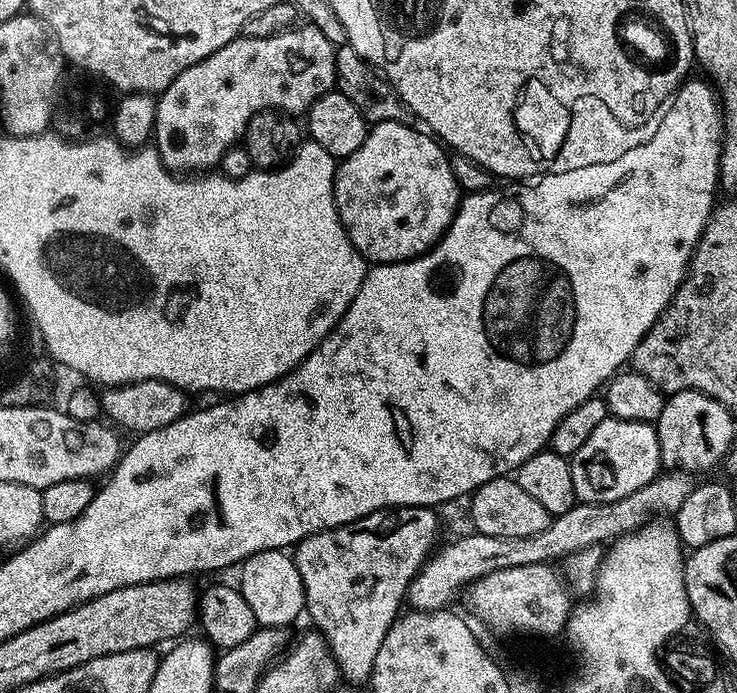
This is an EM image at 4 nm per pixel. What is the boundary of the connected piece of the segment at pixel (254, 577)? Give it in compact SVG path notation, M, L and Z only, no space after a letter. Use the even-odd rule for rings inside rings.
M271 548L259 551L241 565L238 589L248 606L254 612L257 625L268 628L280 628L291 625L300 614L303 615L305 602L304 583L295 559L283 549Z

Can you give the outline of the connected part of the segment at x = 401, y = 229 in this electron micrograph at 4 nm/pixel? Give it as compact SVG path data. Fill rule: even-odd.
M387 120L381 124L372 124L367 138L362 142L362 146L358 146L358 150L354 150L354 154L343 157L336 170L334 194L336 195L336 209L340 215L340 220L344 224L350 242L360 251L361 256L376 264L393 264L399 260L412 260L415 256L427 254L430 249L436 247L436 243L448 231L448 228L452 225L452 219L456 216L456 209L460 207L462 189L452 173L449 153L442 147L439 139L433 138L427 131L421 130L419 127L416 128L411 128L408 122L398 120Z

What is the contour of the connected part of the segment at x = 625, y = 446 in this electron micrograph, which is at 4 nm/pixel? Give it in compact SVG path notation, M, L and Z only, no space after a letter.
M603 420L570 458L574 494L581 504L612 503L642 490L661 475L660 443L655 423L637 420Z

